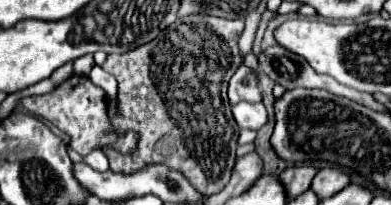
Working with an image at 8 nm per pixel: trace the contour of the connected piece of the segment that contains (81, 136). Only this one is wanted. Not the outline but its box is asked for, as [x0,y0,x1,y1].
[21,75,139,155]

